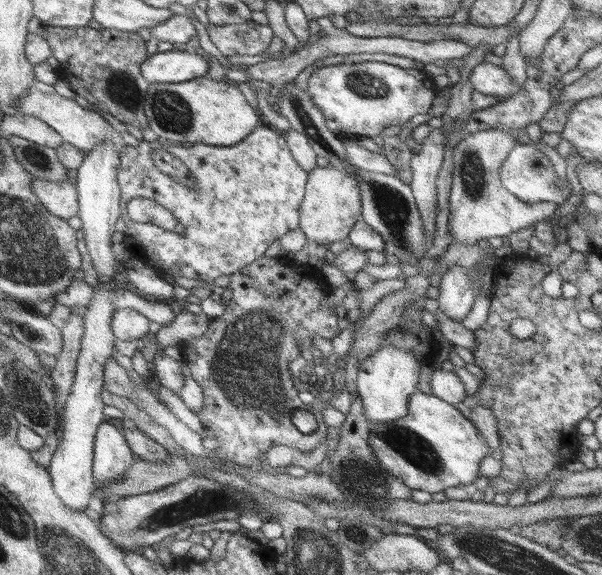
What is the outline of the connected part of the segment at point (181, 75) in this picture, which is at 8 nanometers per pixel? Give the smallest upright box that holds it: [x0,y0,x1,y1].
[142,50,208,84]

